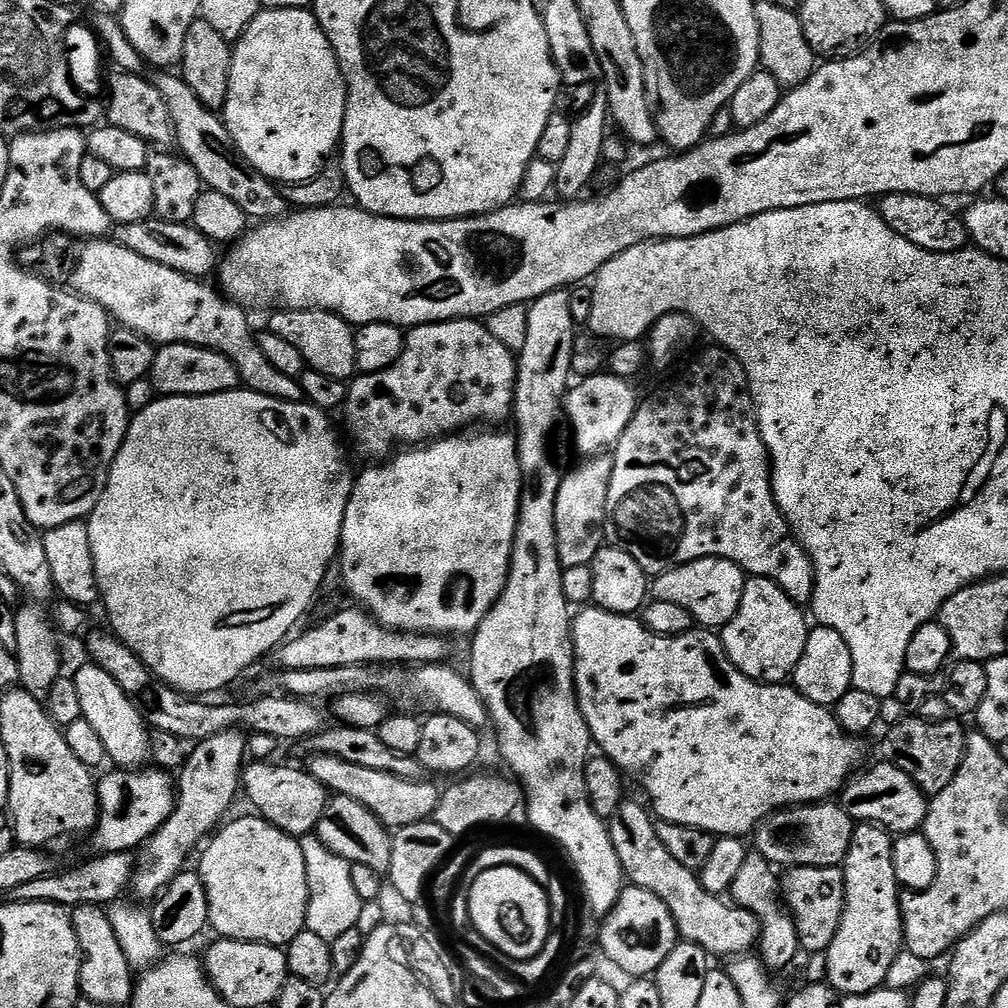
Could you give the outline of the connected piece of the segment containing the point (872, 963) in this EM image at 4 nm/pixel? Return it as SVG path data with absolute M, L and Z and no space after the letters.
M857 823L852 830L852 841L850 842L850 850L846 854L843 862L844 885L846 886L846 894L844 895L844 913L842 914L842 922L838 926L838 934L834 934L834 942L830 942L827 950L826 970L828 971L826 983L828 987L834 991L840 992L844 996L864 996L868 992L874 992L878 988L885 987L888 975L892 972L892 967L896 964L896 955L902 952L904 948L904 923L900 917L900 894L901 889L896 883L896 875L894 874L894 866L892 865L892 842L894 836L887 828L879 828L876 824Z

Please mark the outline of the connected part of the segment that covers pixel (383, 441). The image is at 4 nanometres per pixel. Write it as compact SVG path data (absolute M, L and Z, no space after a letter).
M440 320L437 324L417 324L416 327L407 329L402 352L386 370L381 372L366 372L357 375L355 379L348 384L348 397L344 399L342 415L344 415L344 424L348 427L348 432L357 440L356 448L364 456L376 456L372 458L384 458L397 447L396 443L401 440L404 446L419 446L425 442L431 442L441 436L455 434L469 426L476 426L479 420L485 420L485 425L496 426L499 420L504 420L513 415L514 405L516 403L516 366L517 357L487 328L487 323L475 320Z

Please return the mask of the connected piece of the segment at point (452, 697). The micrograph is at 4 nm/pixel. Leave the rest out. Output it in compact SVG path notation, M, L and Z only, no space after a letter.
M422 664L411 670L388 670L384 676L384 688L400 703L404 710L421 708L424 714L439 714L462 718L471 728L484 730L489 727L488 707L482 702L478 690L474 690L471 680L463 671L455 672L443 664Z

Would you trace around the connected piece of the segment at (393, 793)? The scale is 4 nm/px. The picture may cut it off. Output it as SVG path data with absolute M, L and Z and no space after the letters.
M312 754L307 757L306 770L329 793L354 798L354 802L362 802L370 814L379 818L384 827L389 830L405 828L414 822L422 822L433 815L441 798L441 789L436 789L426 778L407 780L398 778L394 774L386 774L382 770L370 770L366 766L354 766L354 762L342 762L342 758Z

